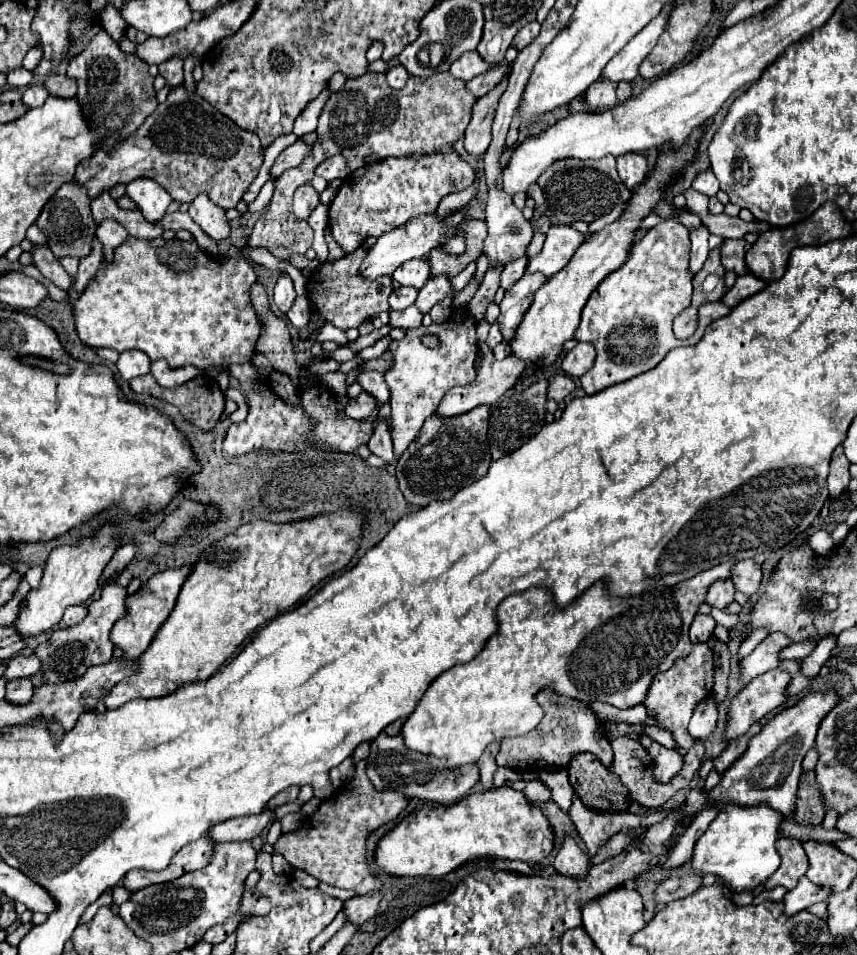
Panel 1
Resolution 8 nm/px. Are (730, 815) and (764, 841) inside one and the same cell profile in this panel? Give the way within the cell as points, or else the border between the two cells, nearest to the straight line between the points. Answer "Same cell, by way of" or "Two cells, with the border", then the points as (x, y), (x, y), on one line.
Same cell, by way of (757, 841)

